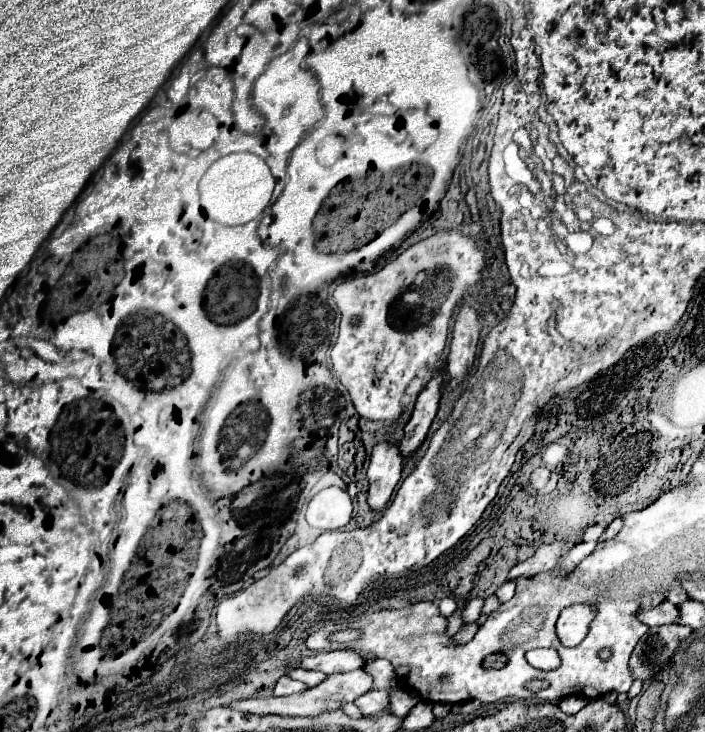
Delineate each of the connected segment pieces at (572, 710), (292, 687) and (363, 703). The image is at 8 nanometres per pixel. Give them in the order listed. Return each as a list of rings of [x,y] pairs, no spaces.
[[[566,696],[566,698],[562,698],[562,700],[558,702],[558,708],[560,708],[564,714],[576,714],[576,712],[580,712],[586,704],[588,704],[588,700],[582,698],[582,696]]]
[[[282,676],[278,682],[276,682],[276,686],[274,686],[274,694],[276,696],[288,696],[288,694],[292,694],[292,692],[302,692],[302,690],[306,690],[308,686],[304,686],[302,682],[296,682],[296,680],[292,680],[292,678],[288,678],[288,676]]]
[[[370,690],[356,698],[356,706],[362,716],[376,716],[382,710],[388,710],[388,690]]]

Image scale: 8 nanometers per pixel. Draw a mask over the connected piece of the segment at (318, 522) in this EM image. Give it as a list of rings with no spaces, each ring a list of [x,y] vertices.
[[[344,488],[320,490],[306,508],[306,522],[320,530],[338,530],[352,518],[352,500]]]

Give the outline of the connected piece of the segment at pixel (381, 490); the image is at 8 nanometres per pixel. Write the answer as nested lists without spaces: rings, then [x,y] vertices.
[[[384,438],[372,448],[372,456],[370,456],[370,466],[368,466],[368,480],[370,480],[368,504],[370,508],[380,512],[388,504],[400,480],[400,472],[402,472],[400,446]]]

